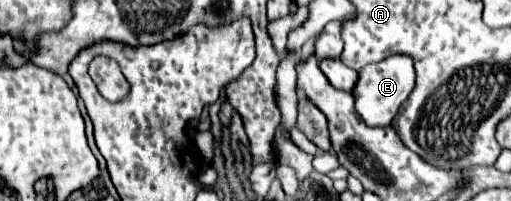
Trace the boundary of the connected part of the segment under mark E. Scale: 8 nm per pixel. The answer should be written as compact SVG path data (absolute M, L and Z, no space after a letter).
M390 55L388 59L366 65L360 69L360 79L354 87L354 97L356 97L356 111L364 119L368 127L386 127L398 113L400 105L408 99L416 85L416 71L410 55Z

